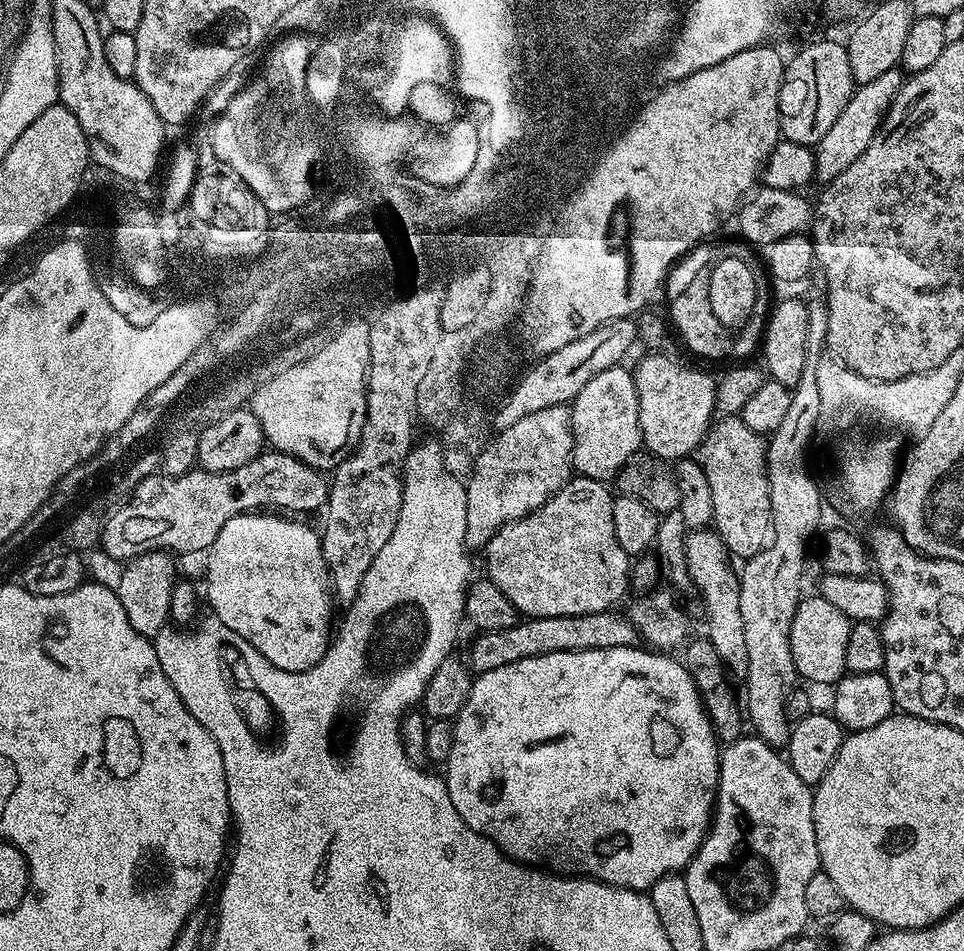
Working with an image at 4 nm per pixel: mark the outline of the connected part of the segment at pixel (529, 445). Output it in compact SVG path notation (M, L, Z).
M565 405L546 406L546 410L534 410L534 414L526 414L526 418L514 422L514 426L499 429L495 433L497 436L481 450L480 457L472 468L472 477L467 477L466 480L466 540L469 549L483 549L503 524L529 516L572 479L574 465L571 422L571 411Z

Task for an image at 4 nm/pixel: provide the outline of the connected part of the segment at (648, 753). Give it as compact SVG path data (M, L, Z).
M644 646L551 652L510 662L510 666L498 666L498 670L479 673L472 681L472 689L460 713L454 717L454 746L450 746L450 758L446 761L450 802L454 802L454 810L458 810L462 822L466 822L470 830L498 845L511 860L569 878L587 878L615 888L647 893L658 878L683 873L695 858L712 823L722 748L694 686L694 678L690 678L683 663L674 657Z

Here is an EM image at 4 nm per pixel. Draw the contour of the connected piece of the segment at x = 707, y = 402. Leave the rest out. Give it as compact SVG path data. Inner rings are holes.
M644 354L635 361L632 377L638 390L642 444L653 456L669 462L691 457L701 447L716 416L716 385L704 372L683 368L668 354Z

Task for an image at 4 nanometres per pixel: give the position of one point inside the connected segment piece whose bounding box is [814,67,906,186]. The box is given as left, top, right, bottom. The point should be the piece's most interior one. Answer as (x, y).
(853, 130)

